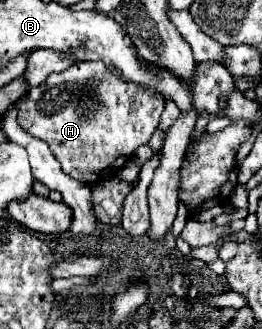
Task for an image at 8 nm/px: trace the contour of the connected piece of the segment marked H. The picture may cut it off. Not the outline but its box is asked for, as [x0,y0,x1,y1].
[17,62,165,184]

